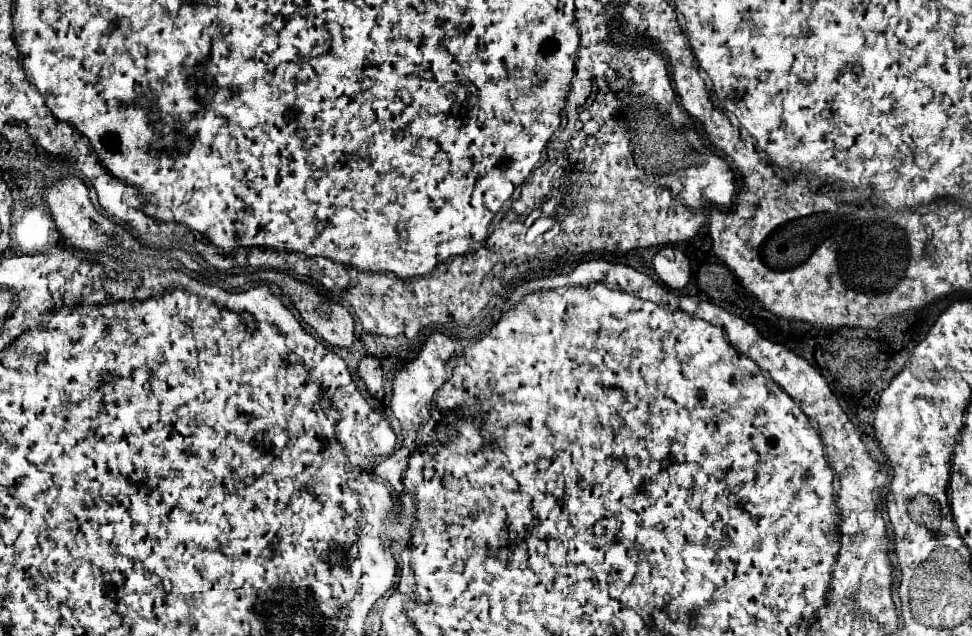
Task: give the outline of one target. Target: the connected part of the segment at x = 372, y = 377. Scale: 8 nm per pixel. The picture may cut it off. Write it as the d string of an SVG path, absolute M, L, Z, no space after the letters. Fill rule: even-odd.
M364 355L360 365L358 365L358 373L368 389L368 393L372 397L380 395L384 389L384 377L382 377L382 369L380 369L380 361L374 355Z

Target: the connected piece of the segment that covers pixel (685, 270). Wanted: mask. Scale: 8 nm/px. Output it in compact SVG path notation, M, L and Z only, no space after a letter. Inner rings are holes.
M662 247L654 259L654 269L656 269L656 275L670 287L670 289L684 289L690 279L692 279L692 269L690 269L690 261L686 259L686 255L676 249L676 247Z

